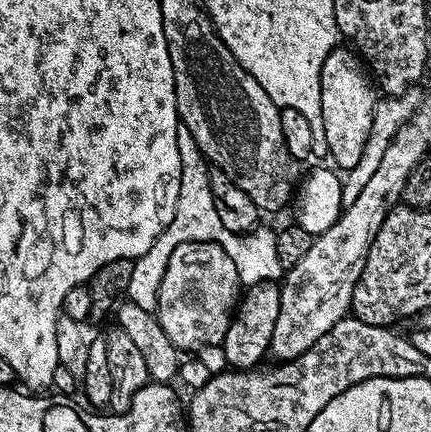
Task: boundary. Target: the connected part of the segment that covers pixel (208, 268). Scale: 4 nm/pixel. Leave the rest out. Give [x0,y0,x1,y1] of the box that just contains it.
[157,242,240,352]

